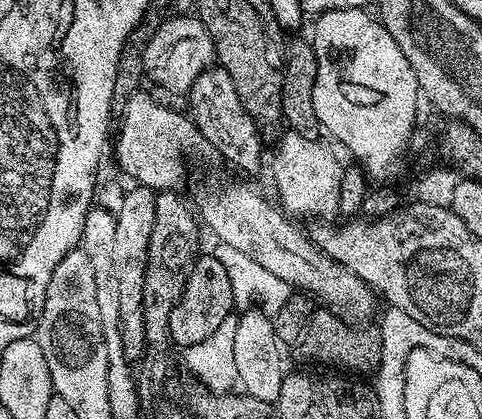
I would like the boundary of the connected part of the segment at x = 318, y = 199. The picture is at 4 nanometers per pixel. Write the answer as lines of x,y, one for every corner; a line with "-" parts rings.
287,130
285,134
274,155
274,187
278,190
279,199
277,202
294,217
298,217
298,214
318,215
329,207
337,208
344,163
334,156
335,148
325,147
324,142
319,140
300,137
299,133
291,130

